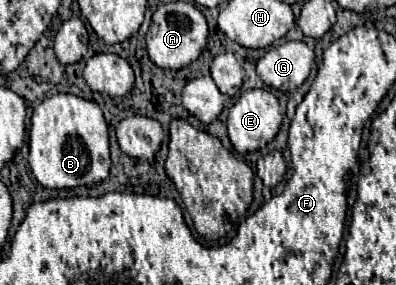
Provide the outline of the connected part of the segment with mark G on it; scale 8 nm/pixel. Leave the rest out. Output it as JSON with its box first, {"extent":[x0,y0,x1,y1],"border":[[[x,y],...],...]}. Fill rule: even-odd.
{"extent":[257,40,315,92],"border":[[[289,40],[269,48],[257,60],[257,74],[267,86],[291,92],[305,82],[313,62],[315,54],[305,42]]]}

